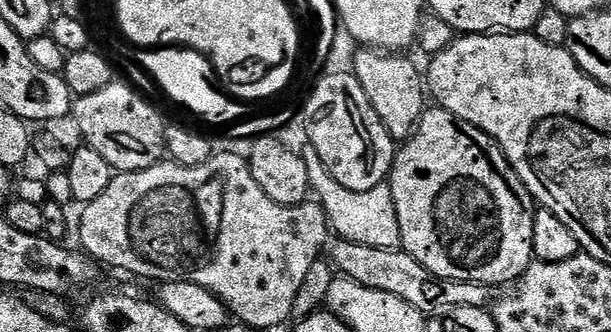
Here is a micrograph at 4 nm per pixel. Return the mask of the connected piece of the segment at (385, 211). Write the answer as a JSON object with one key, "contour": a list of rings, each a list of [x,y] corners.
{"contour":[[[311,144],[302,150],[302,156],[306,163],[306,172],[310,175],[310,190],[318,204],[323,207],[331,232],[337,238],[362,243],[366,247],[401,248],[398,215],[394,211],[394,195],[387,183],[370,191],[350,191],[342,187],[342,183],[338,183],[338,179],[334,179],[330,171],[326,171],[322,159],[318,159],[318,151],[314,151]]]}

